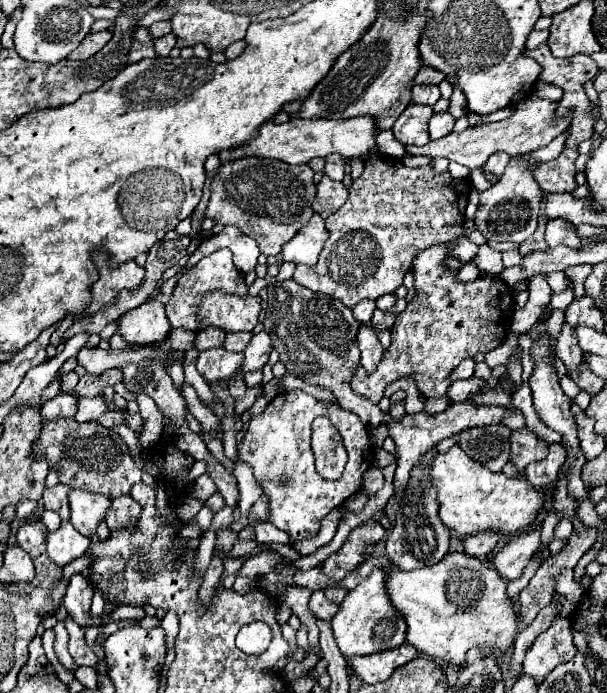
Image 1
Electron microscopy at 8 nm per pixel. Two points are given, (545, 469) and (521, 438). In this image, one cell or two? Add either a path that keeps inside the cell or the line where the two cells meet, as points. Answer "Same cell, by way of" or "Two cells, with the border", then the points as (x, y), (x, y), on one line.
Two cells, with the border (525, 473), (525, 469), (530, 464), (532, 464), (532, 462), (539, 462), (540, 460), (544, 460), (544, 458), (548, 455), (549, 445)

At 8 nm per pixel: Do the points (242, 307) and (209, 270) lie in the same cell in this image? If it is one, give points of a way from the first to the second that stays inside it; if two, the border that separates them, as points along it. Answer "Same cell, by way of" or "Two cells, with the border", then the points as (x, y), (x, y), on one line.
Two cells, with the border (200, 319), (198, 316), (200, 304), (210, 292), (218, 291), (222, 294), (231, 294), (239, 297), (249, 295)

